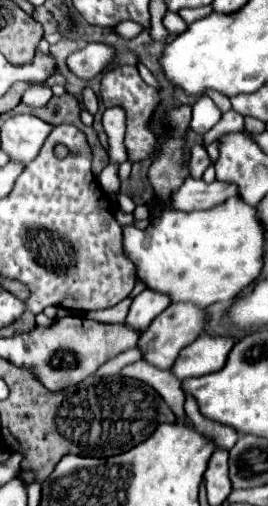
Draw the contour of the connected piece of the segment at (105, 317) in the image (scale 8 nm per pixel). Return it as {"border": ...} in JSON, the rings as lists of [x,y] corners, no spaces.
{"border":[[[126,298],[120,304],[116,304],[114,308],[87,312],[85,317],[102,323],[124,324],[126,316],[128,316],[128,310],[130,310],[130,304],[132,304],[132,298]]]}

